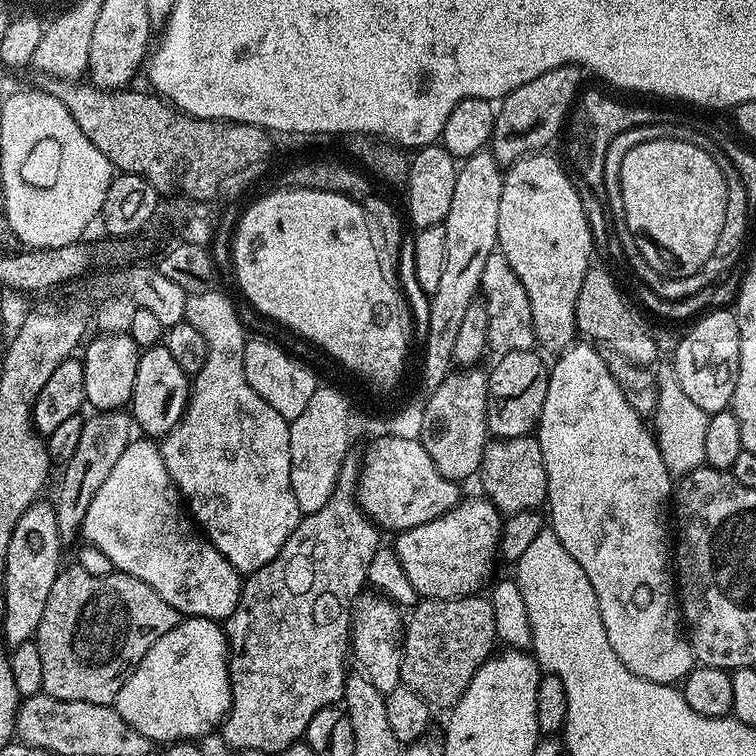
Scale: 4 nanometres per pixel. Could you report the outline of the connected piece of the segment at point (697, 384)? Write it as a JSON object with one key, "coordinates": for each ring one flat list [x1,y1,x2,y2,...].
{"coordinates":[[712,310,701,315,692,325,693,328,681,338,676,348,674,371,678,386,682,386,686,398,690,398,690,402,695,402,704,412,711,414,725,411,731,405,734,386,738,382,738,322,731,311]]}

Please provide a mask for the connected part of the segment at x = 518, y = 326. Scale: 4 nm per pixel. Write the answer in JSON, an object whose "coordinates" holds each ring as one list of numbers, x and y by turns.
{"coordinates":[[494,251,490,258,486,258,486,266,482,270,482,282,480,292,486,306,486,314,490,318,488,327,488,347,497,357,505,356,518,350,533,351,537,347,536,330,534,318,530,310,530,298,526,298,526,290,522,282,518,282,518,274,510,262,500,251]]}

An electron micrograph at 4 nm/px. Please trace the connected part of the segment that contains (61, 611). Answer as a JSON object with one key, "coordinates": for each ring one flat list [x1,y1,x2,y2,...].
{"coordinates":[[72,566,72,568,65,567,54,578,54,586,50,586,50,598,46,598,46,611,42,614,42,622,38,622,38,630,34,637,38,646,38,654,42,654,44,692,59,700,111,705,115,701,118,690,122,690,122,686,128,681,130,674,134,674,134,670,140,665,142,658,146,658,150,646,154,646,154,642,158,642,158,638,162,638,162,634,174,630,174,626,180,623,181,619,180,612,174,610,174,606,170,606,170,602,164,601,158,593,150,590,150,586,146,586,146,582,142,582,130,574,114,570,110,574,99,576,98,574,90,574,86,570,79,568,79,566]]}

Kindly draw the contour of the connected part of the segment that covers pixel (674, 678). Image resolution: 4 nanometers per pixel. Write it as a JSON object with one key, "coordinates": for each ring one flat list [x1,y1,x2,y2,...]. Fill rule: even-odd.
{"coordinates":[[576,342,559,353,556,365,551,365,548,374,546,402,542,402,542,414,538,425,538,439,542,446,546,478,548,479,548,498,546,501,550,527,558,534,558,542,570,550,574,562,586,570,586,578,590,578,590,586,594,586,594,594,598,598,598,610,602,614,602,626,606,626,606,638,610,638,610,646,614,646,614,654,622,658,622,662,634,674,659,684,679,685,694,667,692,646,688,643,685,629,682,627,682,613,678,599,678,585,674,579,674,548,670,543,670,501,674,496,674,477,669,472,666,462,662,462,662,454,656,445,656,437,645,421,626,402,626,394,614,382,614,374,602,362,599,351,591,343]]}

